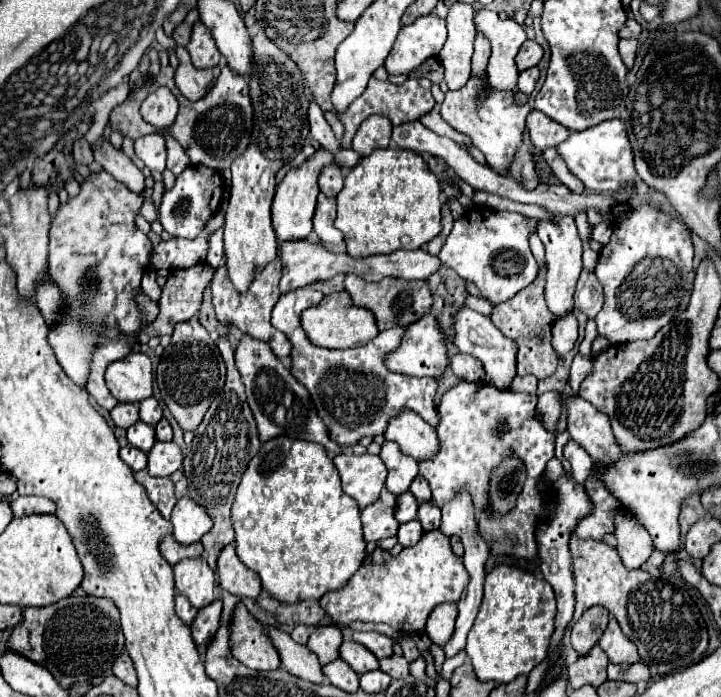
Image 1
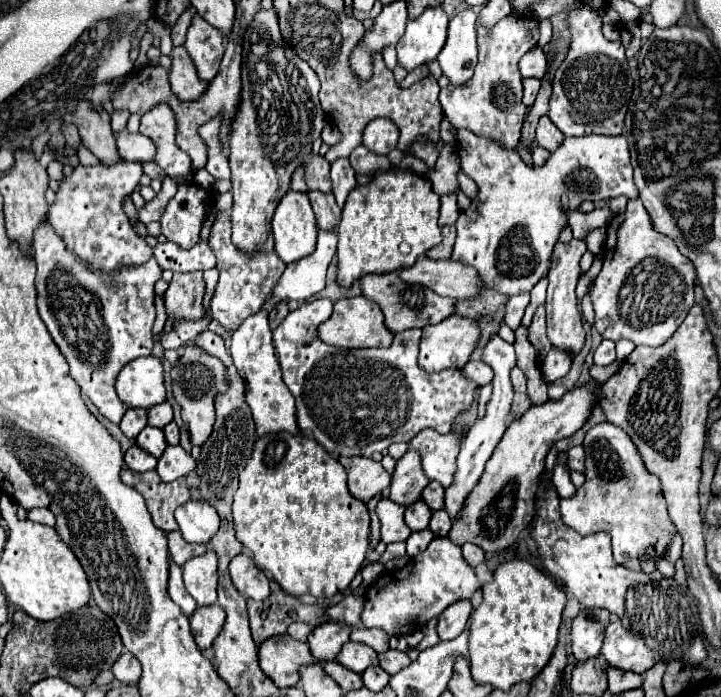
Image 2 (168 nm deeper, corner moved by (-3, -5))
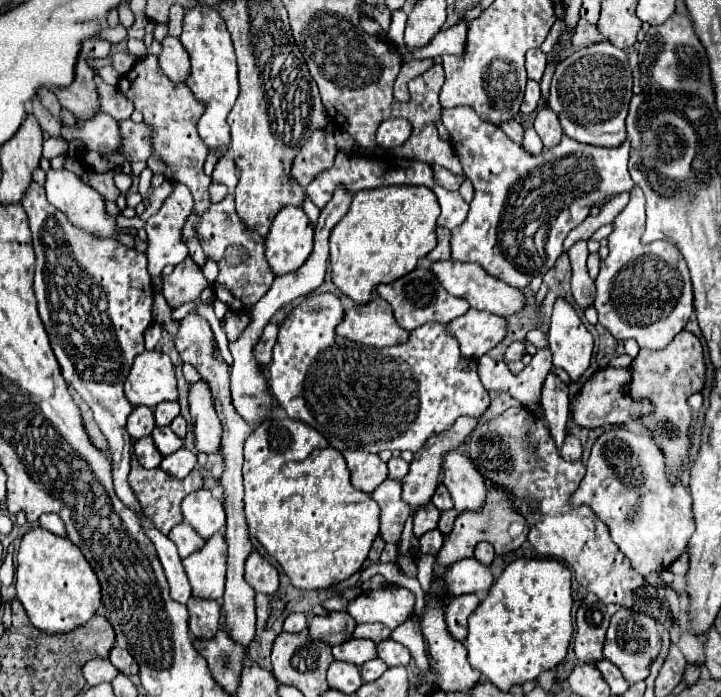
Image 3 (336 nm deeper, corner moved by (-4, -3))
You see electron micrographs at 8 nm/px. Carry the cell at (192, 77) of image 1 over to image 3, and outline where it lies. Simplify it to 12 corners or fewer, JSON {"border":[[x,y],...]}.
{"border":[[166,36],[162,72],[176,84],[188,78],[188,52],[178,38]]}

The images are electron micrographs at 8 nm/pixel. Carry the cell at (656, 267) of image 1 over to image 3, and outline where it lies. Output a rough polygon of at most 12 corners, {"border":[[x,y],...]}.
{"border":[[644,192],[614,218],[598,322],[666,348],[694,302],[670,242],[642,244]]}

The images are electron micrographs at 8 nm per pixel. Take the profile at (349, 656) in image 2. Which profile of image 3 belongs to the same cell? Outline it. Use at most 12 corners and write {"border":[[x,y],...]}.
{"border":[[372,640],[334,646],[334,660],[362,666],[378,656]]}

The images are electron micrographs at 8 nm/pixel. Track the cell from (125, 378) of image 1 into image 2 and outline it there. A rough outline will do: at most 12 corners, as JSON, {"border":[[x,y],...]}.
{"border":[[131,360],[117,394],[131,408],[165,402],[163,364]]}

